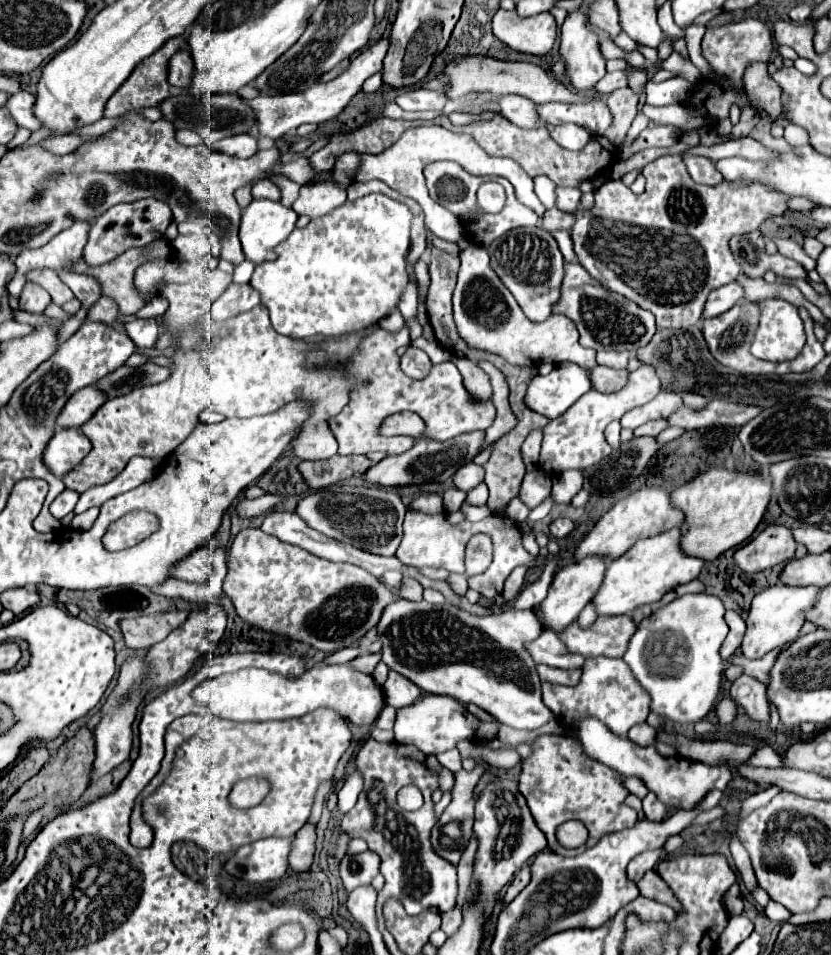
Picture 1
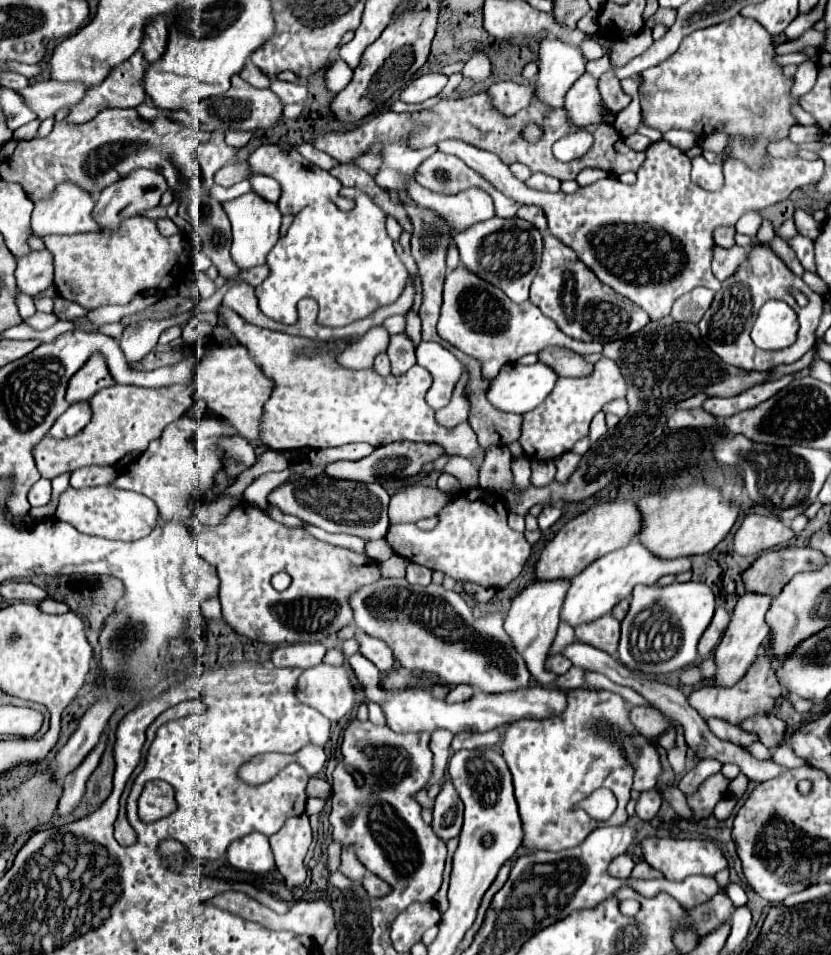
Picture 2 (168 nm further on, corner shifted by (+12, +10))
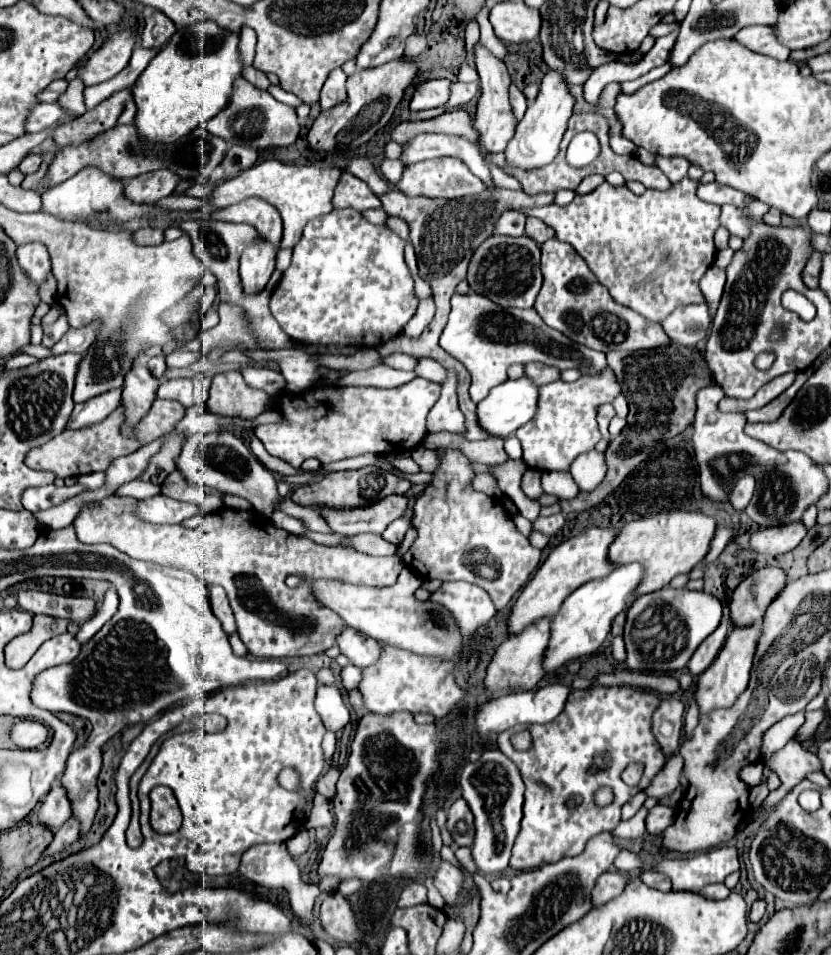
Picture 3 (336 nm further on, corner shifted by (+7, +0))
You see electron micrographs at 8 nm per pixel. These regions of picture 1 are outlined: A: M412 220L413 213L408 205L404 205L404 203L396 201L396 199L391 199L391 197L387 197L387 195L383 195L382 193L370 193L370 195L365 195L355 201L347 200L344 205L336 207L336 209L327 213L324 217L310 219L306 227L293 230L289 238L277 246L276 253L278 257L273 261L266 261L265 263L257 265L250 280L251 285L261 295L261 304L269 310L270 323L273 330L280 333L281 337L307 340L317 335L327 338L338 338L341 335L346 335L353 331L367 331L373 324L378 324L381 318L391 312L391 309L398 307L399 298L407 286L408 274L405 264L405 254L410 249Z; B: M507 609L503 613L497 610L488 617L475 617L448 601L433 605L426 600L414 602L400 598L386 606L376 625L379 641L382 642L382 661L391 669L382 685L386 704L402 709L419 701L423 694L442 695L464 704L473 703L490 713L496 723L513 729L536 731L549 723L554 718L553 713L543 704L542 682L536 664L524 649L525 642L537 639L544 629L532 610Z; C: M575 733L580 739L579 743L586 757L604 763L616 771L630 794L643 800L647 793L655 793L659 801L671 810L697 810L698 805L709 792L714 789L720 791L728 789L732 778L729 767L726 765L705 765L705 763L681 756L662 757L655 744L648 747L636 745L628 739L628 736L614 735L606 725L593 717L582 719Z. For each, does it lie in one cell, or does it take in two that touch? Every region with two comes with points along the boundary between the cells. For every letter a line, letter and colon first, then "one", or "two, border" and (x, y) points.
A: one
B: two, border (391, 671), (395, 670), (408, 678), (423, 693)
C: two, border (619, 775), (637, 776), (649, 791)

